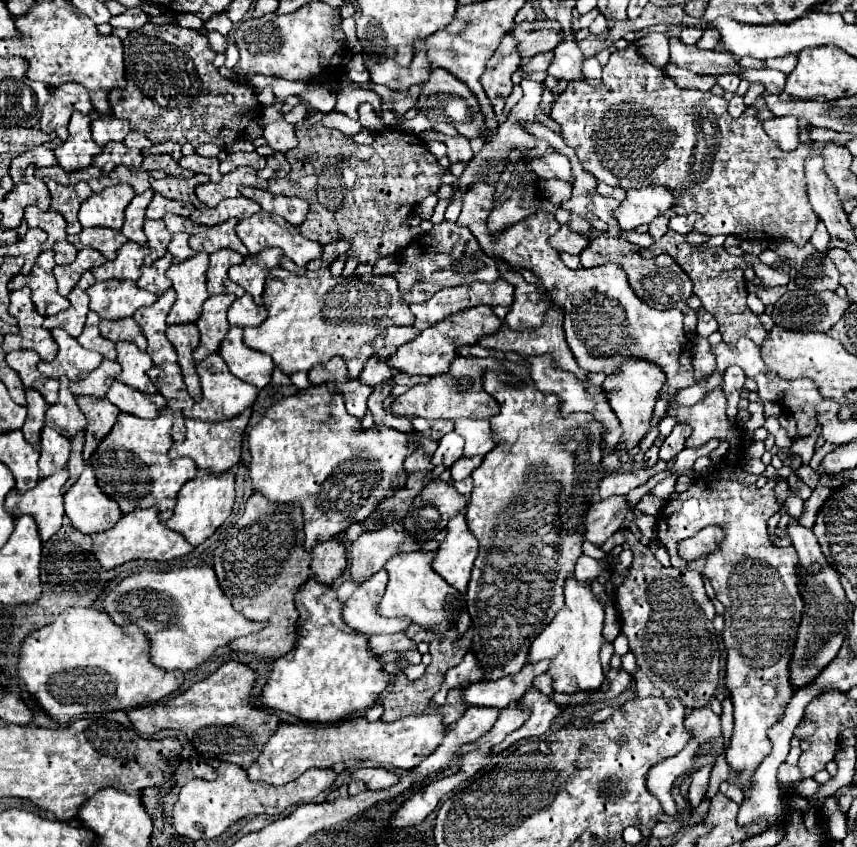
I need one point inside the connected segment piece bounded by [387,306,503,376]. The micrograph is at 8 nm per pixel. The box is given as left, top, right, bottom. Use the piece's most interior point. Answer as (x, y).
(431, 353)

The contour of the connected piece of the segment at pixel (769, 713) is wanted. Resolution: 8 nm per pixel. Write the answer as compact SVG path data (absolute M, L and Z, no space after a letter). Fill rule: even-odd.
M711 478L709 482L697 480L687 492L673 492L669 502L657 516L657 539L669 552L673 568L687 568L705 574L715 590L717 600L725 606L725 628L723 628L723 644L727 650L727 674L725 688L731 694L733 710L735 710L735 730L731 738L731 746L727 748L727 762L735 770L731 784L739 788L751 786L751 778L771 750L771 742L767 738L767 728L781 720L789 698L793 696L793 684L789 676L789 662L793 654L793 646L797 640L797 628L801 624L803 598L799 594L799 574L797 574L797 552L793 548L777 548L769 542L767 520L777 514L781 506L777 504L775 494L763 496L755 486L743 486L735 480L719 480ZM705 526L719 526L723 530L723 540L717 550L701 556L699 560L683 560L677 554L677 546L681 540L691 538Z

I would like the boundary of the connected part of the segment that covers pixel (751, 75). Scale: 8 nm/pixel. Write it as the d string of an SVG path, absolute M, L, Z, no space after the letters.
M769 68L745 69L739 77L750 83L760 82L764 84L765 90L769 94L781 94L785 88L785 78L787 78L783 72Z

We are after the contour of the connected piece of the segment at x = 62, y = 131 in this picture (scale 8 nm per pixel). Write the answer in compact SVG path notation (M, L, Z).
M67 82L65 86L59 86L53 90L51 100L45 104L43 116L41 116L41 130L47 134L55 134L57 138L65 140L67 138L67 124L69 118L75 110L81 112L91 112L91 100L89 100L89 92L85 90L85 86L75 84L75 82Z

